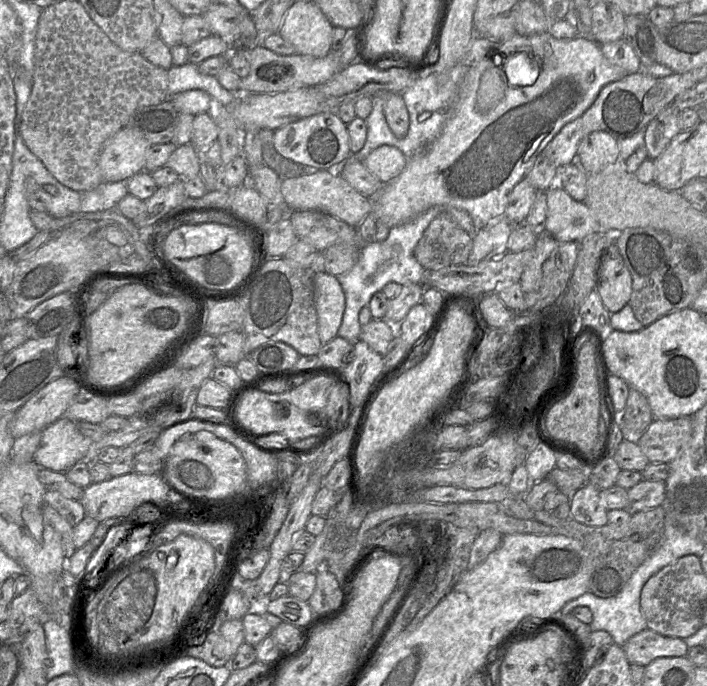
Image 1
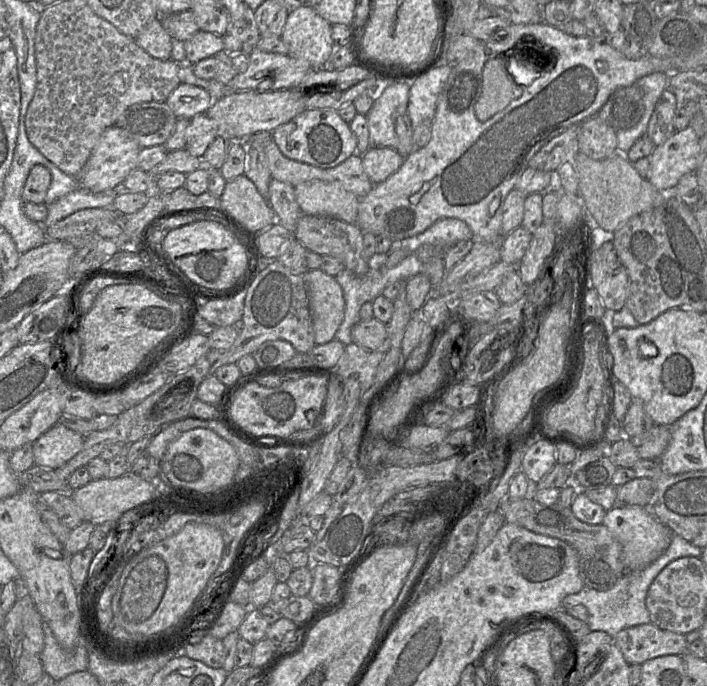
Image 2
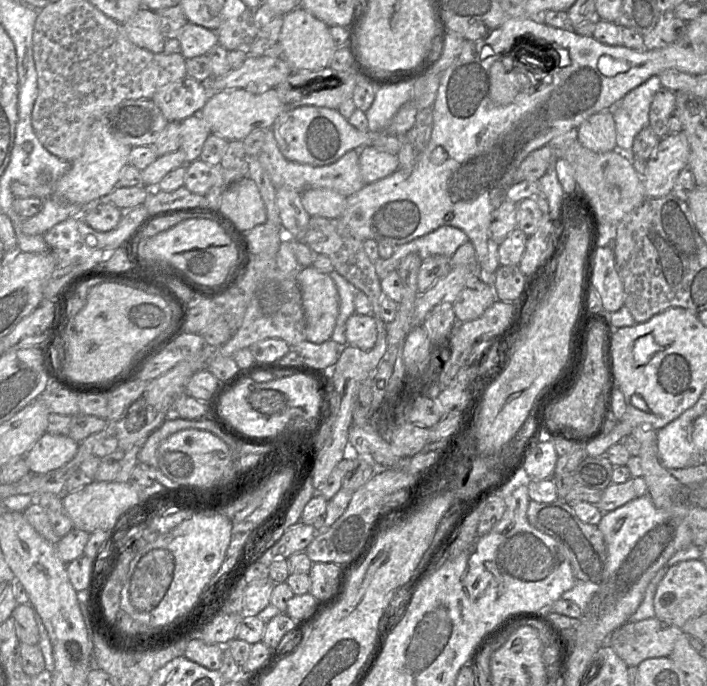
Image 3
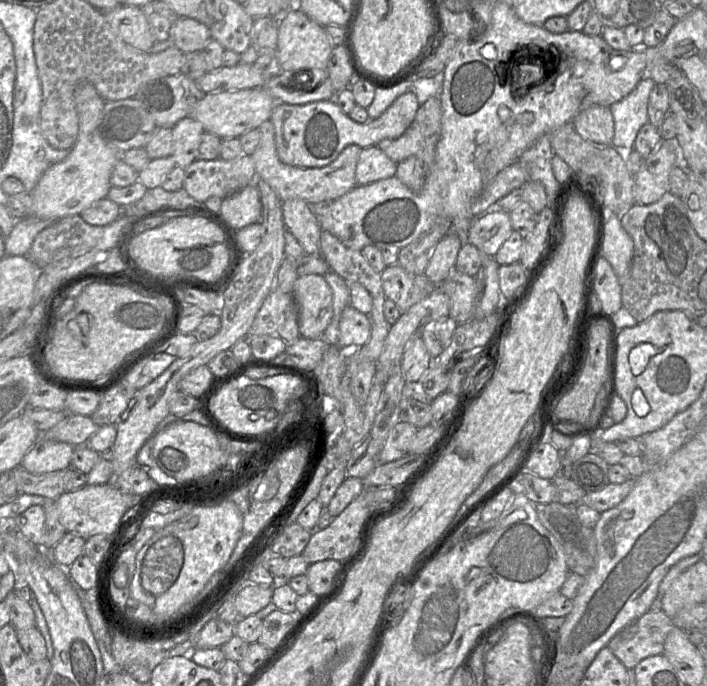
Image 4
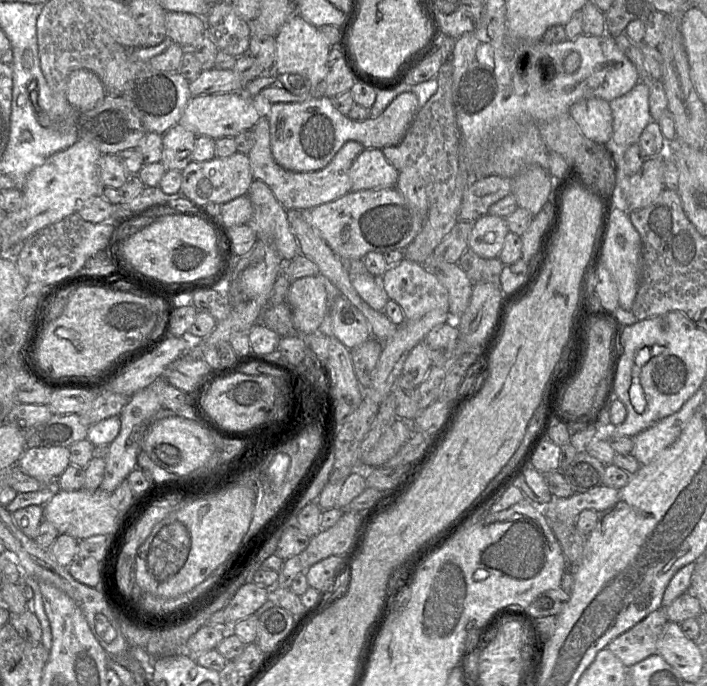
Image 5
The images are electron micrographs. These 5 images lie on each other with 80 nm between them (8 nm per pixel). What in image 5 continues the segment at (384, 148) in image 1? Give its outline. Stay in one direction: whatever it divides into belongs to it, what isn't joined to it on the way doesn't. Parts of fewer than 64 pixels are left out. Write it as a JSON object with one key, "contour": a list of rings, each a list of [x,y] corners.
{"contour":[[[366,148],[350,168],[351,191],[396,187],[399,171],[386,159],[382,149]]]}

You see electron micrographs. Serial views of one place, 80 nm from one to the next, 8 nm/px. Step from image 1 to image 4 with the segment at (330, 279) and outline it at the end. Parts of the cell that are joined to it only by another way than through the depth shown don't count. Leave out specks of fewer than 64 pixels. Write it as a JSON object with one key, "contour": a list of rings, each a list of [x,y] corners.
{"contour":[[[298,276],[292,295],[298,310],[300,336],[307,339],[322,338],[333,317],[332,290],[324,276]]]}

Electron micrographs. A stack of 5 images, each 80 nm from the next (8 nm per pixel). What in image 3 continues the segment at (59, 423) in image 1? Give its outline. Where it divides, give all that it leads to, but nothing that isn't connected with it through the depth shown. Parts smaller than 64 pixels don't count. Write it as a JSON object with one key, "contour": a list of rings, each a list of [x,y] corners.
{"contour":[[[43,434],[25,454],[29,471],[46,474],[68,463],[77,453],[79,442],[68,435]]]}

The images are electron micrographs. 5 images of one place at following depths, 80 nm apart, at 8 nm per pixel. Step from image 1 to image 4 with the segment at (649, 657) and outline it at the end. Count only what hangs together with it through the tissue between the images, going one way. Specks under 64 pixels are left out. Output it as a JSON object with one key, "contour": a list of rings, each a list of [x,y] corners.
{"contour":[[[662,610],[648,611],[619,631],[608,643],[609,649],[627,668],[642,659],[663,654],[668,633],[675,627]]]}

